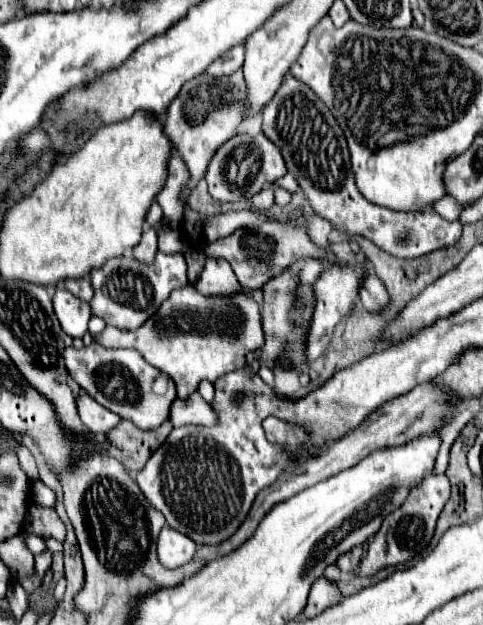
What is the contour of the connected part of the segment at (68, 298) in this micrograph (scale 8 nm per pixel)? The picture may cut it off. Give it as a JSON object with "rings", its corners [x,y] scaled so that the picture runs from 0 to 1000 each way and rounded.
{"rings":[[[118,462],[110,472],[114,504],[143,539],[172,539],[188,510],[188,491],[180,482],[151,475],[139,462]]]}

